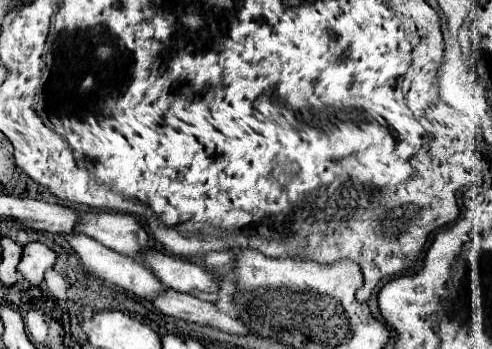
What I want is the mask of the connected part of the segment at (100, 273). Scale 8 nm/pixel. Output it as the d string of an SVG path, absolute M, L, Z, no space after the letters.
M60 233L68 243L70 247L76 251L76 255L80 257L84 269L94 275L96 279L102 279L102 281L108 281L120 289L126 289L126 291L132 291L134 295L142 297L142 299L154 299L160 291L164 291L162 283L150 273L150 269L144 269L142 263L138 263L136 259L128 257L128 255L120 255L108 247L104 247L102 243L98 243L96 239L88 237L88 235L82 235L82 233Z

